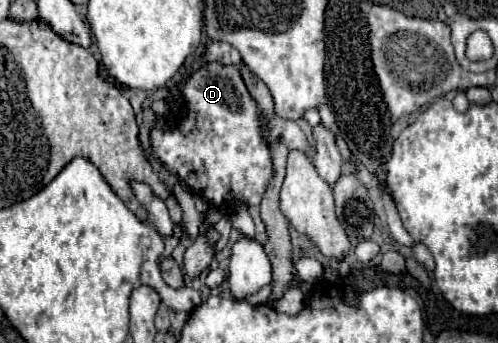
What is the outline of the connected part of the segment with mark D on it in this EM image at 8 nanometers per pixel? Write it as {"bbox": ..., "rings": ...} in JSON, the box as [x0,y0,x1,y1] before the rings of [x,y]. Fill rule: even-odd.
{"bbox":[151,64,273,212],"rings":[[[203,64],[183,90],[189,114],[179,126],[167,132],[153,128],[151,144],[155,156],[167,170],[187,180],[189,186],[209,202],[225,206],[231,212],[233,202],[259,204],[273,174],[267,140],[261,138],[257,106],[251,100],[243,78],[235,66]]]}

